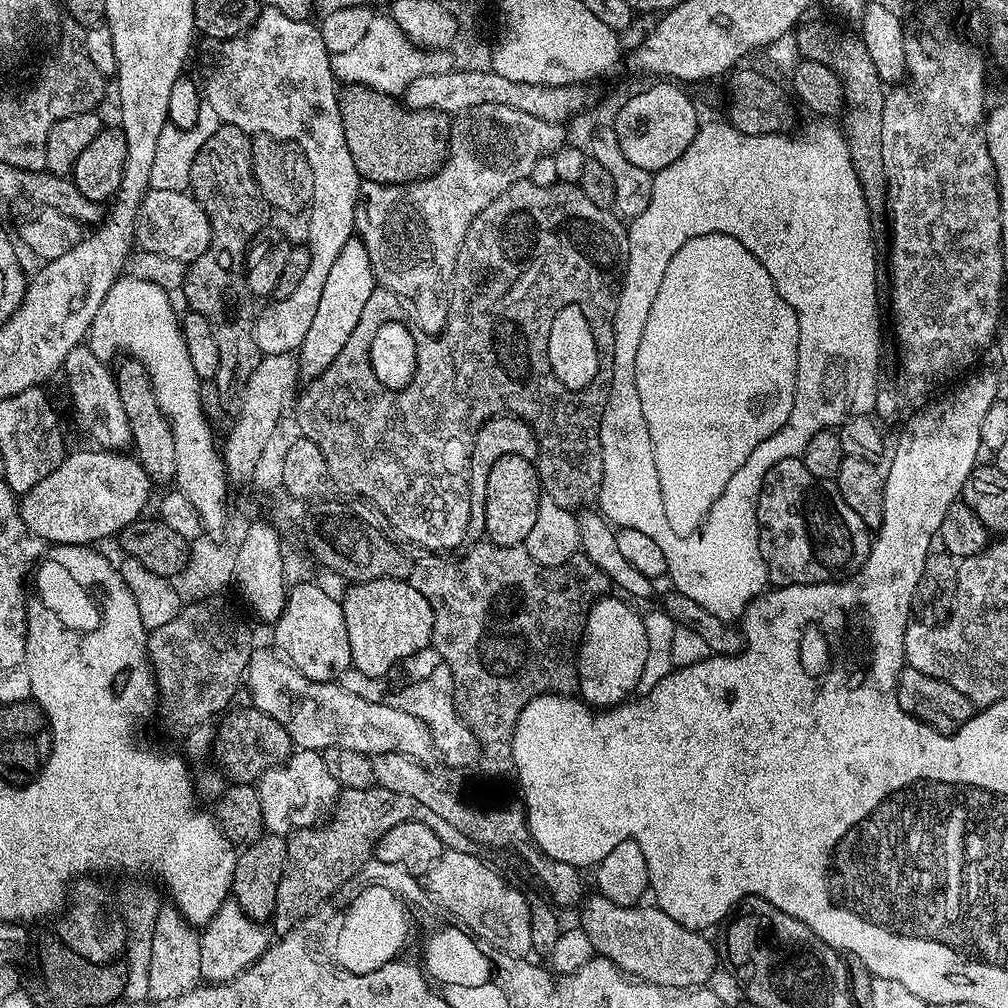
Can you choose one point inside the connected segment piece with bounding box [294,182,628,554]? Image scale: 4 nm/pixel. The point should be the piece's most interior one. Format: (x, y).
(529, 322)

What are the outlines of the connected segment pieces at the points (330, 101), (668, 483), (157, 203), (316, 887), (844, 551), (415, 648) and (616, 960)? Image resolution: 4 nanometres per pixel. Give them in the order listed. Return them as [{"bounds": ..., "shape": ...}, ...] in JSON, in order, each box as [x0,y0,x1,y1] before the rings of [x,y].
[{"bounds":[202,8,362,355],"shape":[[[264,8],[254,26],[241,36],[229,40],[213,40],[210,47],[212,49],[208,52],[208,73],[204,76],[204,84],[202,80],[202,92],[206,103],[218,114],[220,123],[233,124],[249,134],[292,141],[304,151],[306,162],[310,162],[310,174],[314,174],[314,194],[306,212],[306,243],[310,250],[310,270],[306,270],[306,275],[303,276],[302,282],[298,282],[294,294],[273,299],[268,302],[273,304],[261,307],[252,325],[254,342],[263,355],[295,353],[306,338],[306,330],[310,330],[310,322],[314,322],[318,301],[322,298],[322,289],[326,287],[326,278],[330,275],[338,254],[342,254],[342,246],[346,246],[346,242],[353,239],[356,227],[356,199],[360,197],[362,177],[354,166],[354,158],[350,158],[350,146],[346,146],[338,81],[331,72],[330,54],[326,50],[326,42],[322,42],[319,27],[308,20],[286,18],[286,14],[273,8]]]},{"bounds":[640,235,798,528],"shape":[[[718,235],[714,238],[717,244],[716,256],[704,256],[703,243],[684,243],[681,250],[677,251],[676,282],[668,282],[668,292],[660,292],[652,296],[652,304],[649,304],[647,315],[644,318],[643,327],[640,329],[640,340],[644,340],[644,346],[648,346],[648,356],[644,356],[644,384],[646,376],[652,374],[652,384],[658,386],[662,378],[662,396],[666,396],[666,416],[672,420],[674,436],[672,436],[672,448],[674,448],[674,464],[652,464],[656,468],[656,488],[660,488],[660,508],[664,508],[664,524],[668,528],[698,528],[698,522],[702,518],[702,512],[706,506],[718,502],[722,482],[719,477],[713,480],[680,480],[680,468],[710,468],[708,464],[742,464],[746,457],[758,446],[758,442],[766,442],[770,434],[774,434],[790,418],[790,410],[794,406],[794,394],[796,393],[796,371],[798,370],[798,318],[792,307],[778,294],[774,286],[774,278],[766,274],[766,266],[746,250],[744,244],[740,244],[736,238],[730,235]]]},{"bounds":[136,189,212,262],"shape":[[[151,189],[140,203],[136,238],[143,251],[191,262],[197,260],[212,244],[212,223],[208,221],[204,207],[187,191]]]},{"bounds":[270,786,442,937],"shape":[[[379,786],[362,790],[343,789],[334,805],[331,820],[328,828],[301,828],[287,837],[288,857],[284,877],[282,882],[278,882],[276,912],[270,921],[271,931],[277,937],[294,930],[307,916],[312,915],[317,905],[335,896],[346,881],[353,880],[364,869],[364,865],[373,859],[376,844],[386,830],[394,830],[398,822],[407,820],[421,820],[426,826],[435,829],[442,824],[438,814],[422,806],[422,802]]]},{"bounds":[760,456,872,588],"shape":[[[799,456],[782,458],[779,467],[773,468],[771,476],[768,476],[767,491],[763,494],[763,504],[760,504],[760,523],[763,524],[762,558],[766,562],[768,582],[772,588],[823,584],[851,574],[862,567],[872,548],[870,529],[858,514],[854,514],[854,510],[850,510],[850,506],[846,506],[842,494],[836,489],[835,480],[814,478]]]},{"bounds":[342,578,434,678],"shape":[[[378,578],[361,584],[353,583],[352,588],[342,596],[344,617],[346,618],[346,634],[350,634],[350,654],[352,667],[362,670],[362,674],[379,676],[381,678],[393,671],[402,661],[418,654],[423,648],[432,643],[434,630],[434,610],[430,602],[407,580],[394,578]]]},{"bounds":[578,895,718,988],"shape":[[[589,895],[579,909],[578,924],[583,928],[586,938],[590,938],[593,953],[609,960],[629,977],[645,980],[647,984],[671,988],[707,985],[708,979],[716,972],[716,960],[718,964],[718,952],[713,941],[711,944],[707,935],[692,932],[686,926],[674,922],[674,918],[670,918],[670,914],[660,908],[644,907],[623,908],[605,896]]]}]

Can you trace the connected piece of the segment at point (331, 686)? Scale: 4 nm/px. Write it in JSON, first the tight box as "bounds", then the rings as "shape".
{"bounds":[246,647,432,757],"shape":[[[257,647],[253,651],[246,673],[246,692],[252,695],[251,707],[262,710],[290,734],[293,745],[306,752],[323,753],[325,748],[345,748],[358,750],[367,756],[378,757],[387,752],[397,752],[402,756],[415,757],[416,747],[425,740],[431,741],[432,729],[422,718],[414,718],[414,714],[406,714],[406,710],[394,710],[394,706],[386,706],[378,702],[366,702],[366,698],[358,698],[340,688],[339,683],[329,682],[323,684],[302,675],[297,668],[281,658],[275,651]]]}

